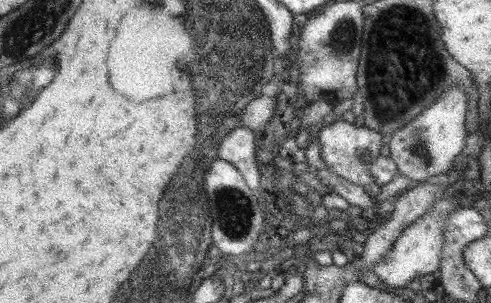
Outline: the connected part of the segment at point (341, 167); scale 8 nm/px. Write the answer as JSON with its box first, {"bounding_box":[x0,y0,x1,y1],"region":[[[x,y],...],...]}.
{"bounding_box":[318,120,384,186],"region":[[[337,120],[320,127],[318,140],[322,160],[331,173],[358,186],[372,182],[372,177],[355,156],[355,150],[363,147],[377,149],[384,138],[376,131]]]}

